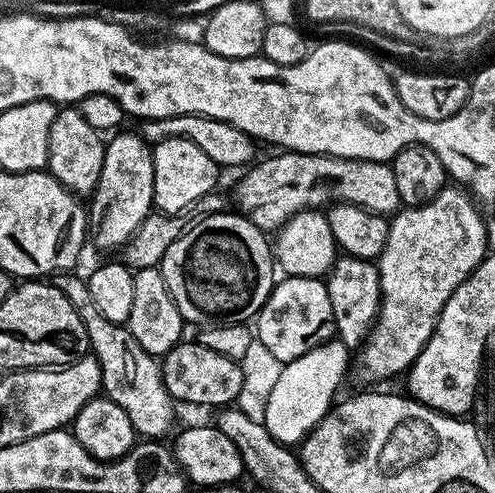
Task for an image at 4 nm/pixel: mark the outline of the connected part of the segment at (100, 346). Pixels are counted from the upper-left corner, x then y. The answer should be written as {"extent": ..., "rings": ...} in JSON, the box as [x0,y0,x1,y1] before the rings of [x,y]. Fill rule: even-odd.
{"extent":[51,272,175,439],"rings":[[[72,272],[59,273],[52,278],[51,283],[75,307],[79,319],[83,319],[83,327],[87,331],[89,348],[92,356],[97,358],[101,368],[101,387],[104,396],[110,397],[123,411],[127,411],[127,419],[131,419],[134,429],[145,439],[165,439],[173,429],[173,408],[175,402],[163,383],[163,375],[158,358],[152,357],[139,343],[135,343],[135,335],[125,325],[111,323],[111,319],[99,312],[91,299],[86,278],[73,277]]]}

